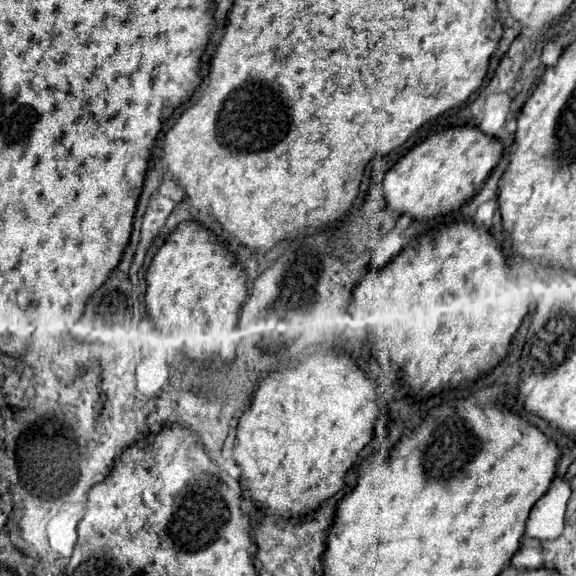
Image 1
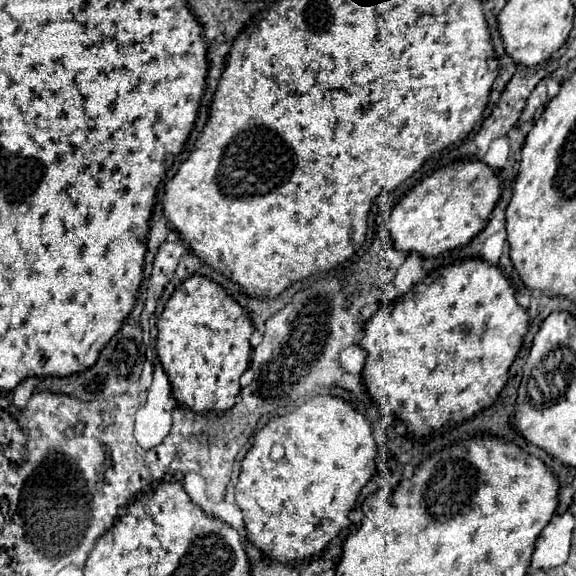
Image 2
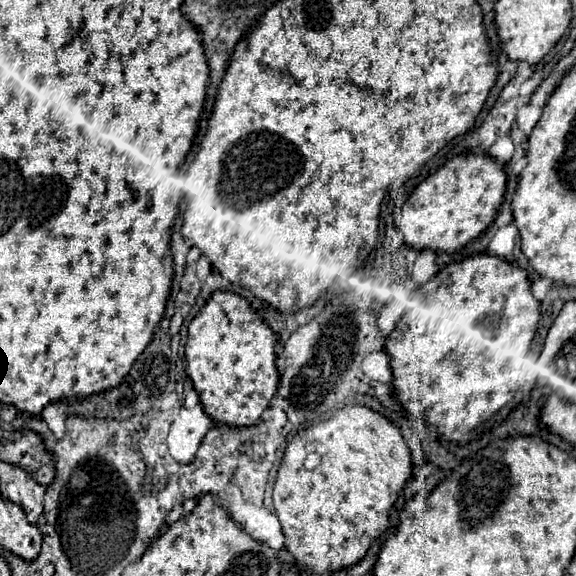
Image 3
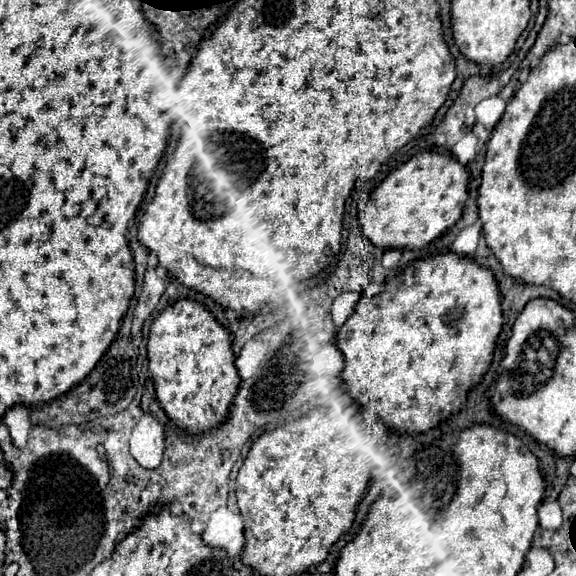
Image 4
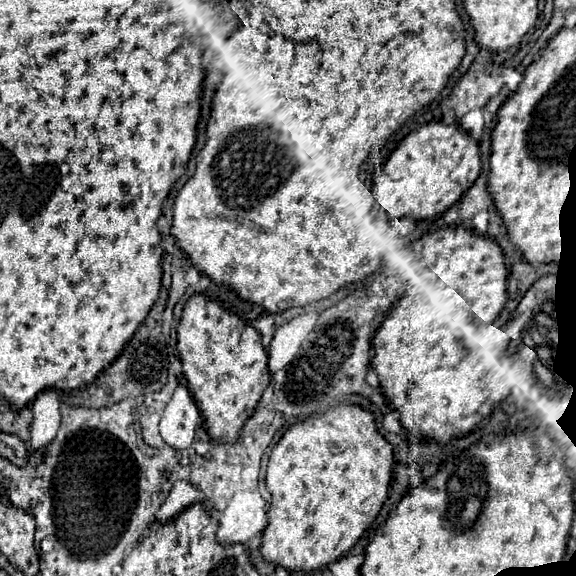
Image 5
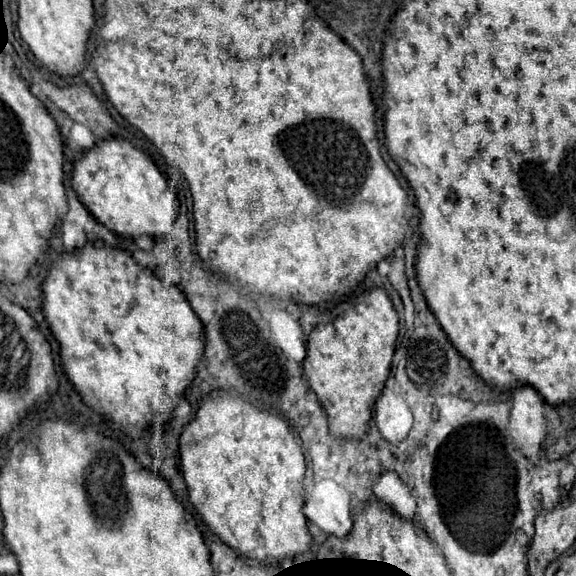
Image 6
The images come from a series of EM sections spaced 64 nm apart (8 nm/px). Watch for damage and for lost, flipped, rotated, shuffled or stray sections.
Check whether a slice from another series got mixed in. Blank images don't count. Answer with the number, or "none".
none

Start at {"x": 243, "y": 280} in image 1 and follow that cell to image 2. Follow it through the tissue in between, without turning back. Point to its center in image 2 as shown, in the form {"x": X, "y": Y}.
{"x": 204, "y": 337}

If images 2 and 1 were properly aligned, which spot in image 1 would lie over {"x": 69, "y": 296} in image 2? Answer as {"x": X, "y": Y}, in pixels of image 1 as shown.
{"x": 58, "y": 246}

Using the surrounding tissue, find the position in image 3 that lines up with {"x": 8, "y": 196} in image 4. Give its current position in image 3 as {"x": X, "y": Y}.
{"x": 48, "y": 195}

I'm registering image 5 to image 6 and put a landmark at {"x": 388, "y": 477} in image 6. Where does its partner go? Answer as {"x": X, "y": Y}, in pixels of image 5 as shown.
{"x": 181, "y": 487}

